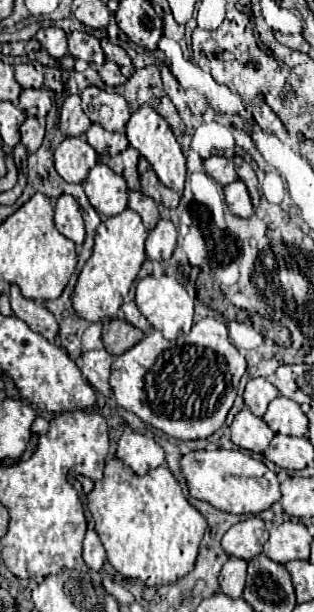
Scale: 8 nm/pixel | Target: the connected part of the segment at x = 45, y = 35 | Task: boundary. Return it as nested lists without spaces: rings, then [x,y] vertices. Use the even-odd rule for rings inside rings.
[[[59,27],[39,29],[35,39],[39,39],[39,43],[49,51],[51,57],[61,59],[63,55],[67,55],[67,35],[63,29],[59,29]]]

